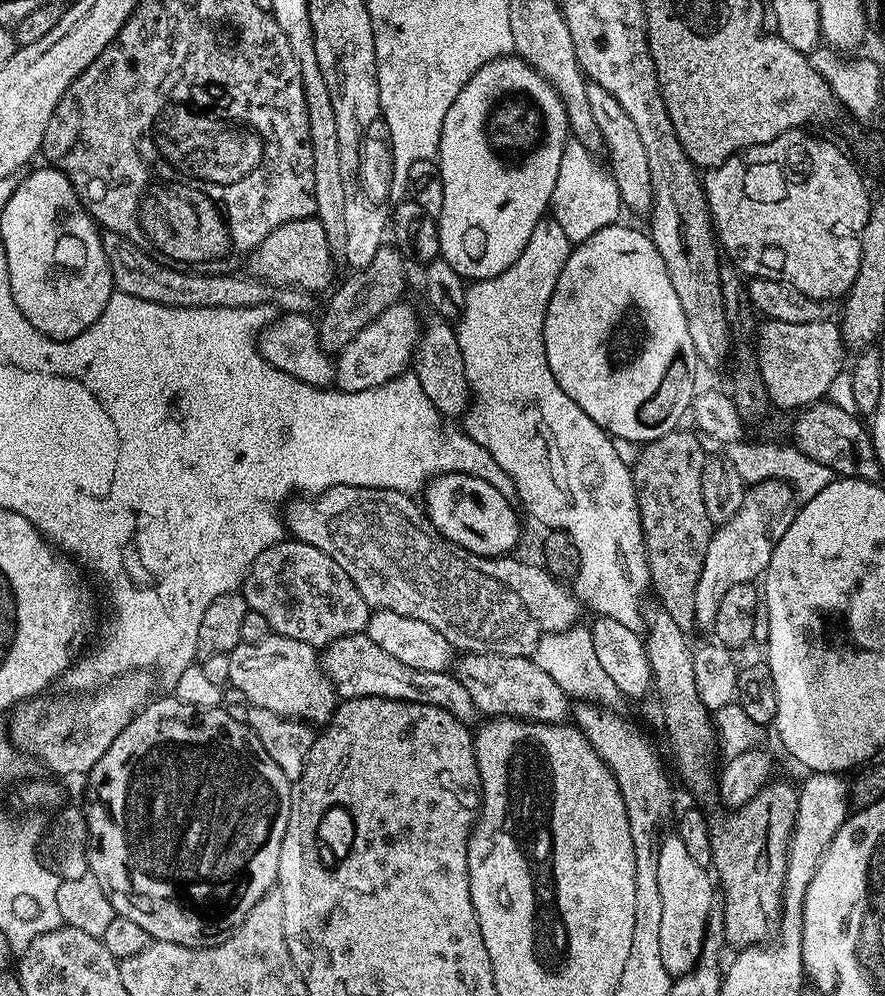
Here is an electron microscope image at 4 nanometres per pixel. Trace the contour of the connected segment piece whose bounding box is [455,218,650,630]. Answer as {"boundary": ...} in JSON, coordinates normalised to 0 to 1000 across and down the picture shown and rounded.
{"boundary":[[[616,219],[608,223],[608,227],[603,227],[603,235],[599,235],[599,243],[594,243],[590,255],[585,255],[582,263],[572,271],[567,271],[567,275],[528,286],[524,307],[520,312],[518,324],[514,326],[518,351],[522,351],[524,374],[529,381],[531,395],[529,413],[522,419],[522,430],[531,440],[536,440],[536,444],[540,444],[540,448],[549,448],[549,452],[554,452],[554,456],[558,456],[558,464],[563,464],[563,468],[567,468],[567,472],[572,472],[572,476],[576,476],[583,489],[583,502],[586,505],[592,505],[593,512],[608,525],[616,526],[616,531],[640,535],[649,544],[649,548],[653,548],[655,567],[649,583],[651,601],[659,604],[663,611],[664,609],[670,610],[670,615],[675,619],[688,618],[697,624],[706,626],[712,631],[723,633],[730,627],[730,618],[725,610],[723,614],[723,601],[727,600],[728,593],[730,595],[733,593],[734,583],[732,580],[732,557],[728,551],[728,533],[723,527],[723,513],[719,503],[713,469],[698,460],[697,454],[690,448],[692,439],[678,431],[676,424],[671,424],[671,420],[667,420],[667,416],[662,416],[662,412],[658,412],[658,408],[653,408],[653,404],[649,404],[649,400],[644,400],[644,396],[640,396],[640,392],[635,392],[635,388],[631,388],[631,384],[626,384],[626,376],[621,376],[621,367],[617,363],[617,347],[615,346],[617,311],[621,307],[626,287],[631,287],[631,275],[635,275],[635,267],[640,267],[642,256],[646,254],[647,248],[647,242],[640,239],[635,227],[631,227],[628,221]]]}

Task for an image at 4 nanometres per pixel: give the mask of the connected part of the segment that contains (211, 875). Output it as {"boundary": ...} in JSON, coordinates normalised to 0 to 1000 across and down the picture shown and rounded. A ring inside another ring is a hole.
{"boundary":[[[194,697],[180,703],[173,702],[154,718],[124,745],[124,753],[111,761],[97,780],[99,788],[95,791],[95,807],[93,814],[99,822],[99,876],[111,884],[120,902],[128,908],[132,920],[147,922],[147,926],[156,926],[160,934],[173,944],[197,946],[201,950],[216,952],[236,952],[250,948],[254,940],[263,936],[287,914],[287,910],[302,896],[308,895],[314,878],[314,857],[319,857],[319,841],[323,841],[323,825],[328,825],[328,805],[330,804],[330,787],[319,777],[314,765],[301,757],[296,745],[292,745],[292,737],[280,732],[275,722],[266,723],[261,714],[252,710],[221,711],[207,707]]]}

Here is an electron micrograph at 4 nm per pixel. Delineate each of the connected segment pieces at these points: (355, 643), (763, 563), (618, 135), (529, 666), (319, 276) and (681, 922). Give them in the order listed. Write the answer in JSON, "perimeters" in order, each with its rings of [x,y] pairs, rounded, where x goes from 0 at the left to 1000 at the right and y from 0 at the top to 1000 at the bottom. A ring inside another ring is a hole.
{"perimeters":[[[[414,637],[391,639],[375,644],[364,655],[366,676],[380,690],[381,700],[389,703],[400,701],[436,701],[437,703],[458,703],[472,705],[481,709],[506,707],[506,675],[495,673],[471,673],[468,669],[458,669],[437,655],[431,653],[424,645],[418,645]]],[[[885,482],[851,486],[844,491],[834,514],[806,533],[798,564],[793,564],[793,580],[789,580],[789,592],[784,596],[784,616],[790,630],[798,633],[806,630],[811,608],[825,588],[858,583],[867,574],[870,560],[875,560],[875,548],[884,544],[884,536],[888,536],[893,524],[897,524],[901,506],[899,495]]],[[[666,82],[662,86],[662,99],[667,101],[667,110],[671,113],[671,123],[682,140],[681,152],[687,153],[686,168],[698,187],[702,206],[714,213],[737,212],[737,184],[734,183],[734,166],[730,163],[730,150],[725,148],[725,138],[721,135],[712,114],[698,106],[698,100],[680,86]]],[[[554,657],[554,671],[540,677],[540,681],[524,681],[522,689],[527,689],[531,701],[536,701],[539,716],[551,721],[580,719],[583,723],[626,727],[636,724],[644,715],[644,701],[635,689],[631,689],[601,659]]],[[[356,219],[333,221],[305,231],[305,235],[296,239],[296,243],[279,262],[281,265],[280,269],[278,265],[278,273],[279,276],[290,277],[302,285],[323,289],[345,289],[347,293],[360,295],[365,289],[376,288],[375,276],[379,275],[380,269],[375,266],[375,260],[377,254],[362,222]]],[[[757,837],[741,848],[744,857],[744,895],[748,897],[748,922],[744,929],[744,943],[748,950],[748,966],[758,980],[774,980],[786,971],[795,953],[795,940],[800,936],[800,921],[806,919],[805,907],[810,907],[811,894],[807,889],[807,880],[799,870],[784,865],[783,859],[775,854],[774,846],[765,837]]]]}

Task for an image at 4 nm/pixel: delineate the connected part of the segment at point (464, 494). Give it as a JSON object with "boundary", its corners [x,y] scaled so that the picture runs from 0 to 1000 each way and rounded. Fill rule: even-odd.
{"boundary":[[[501,474],[484,483],[477,495],[477,506],[482,513],[484,523],[505,542],[541,558],[568,558],[577,555],[577,550],[588,542],[588,522],[579,511],[580,503],[567,500],[567,496],[563,496],[554,484],[545,484],[545,480],[536,480],[525,474]]]}

